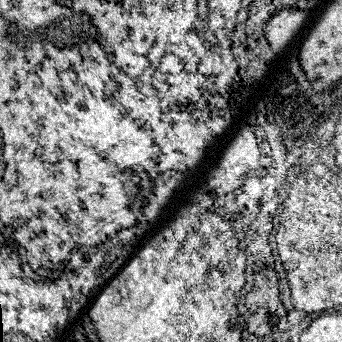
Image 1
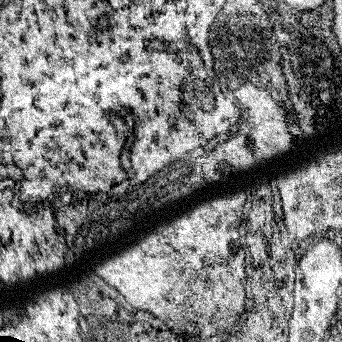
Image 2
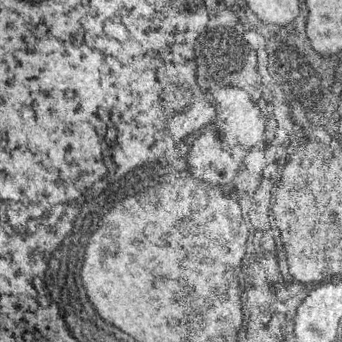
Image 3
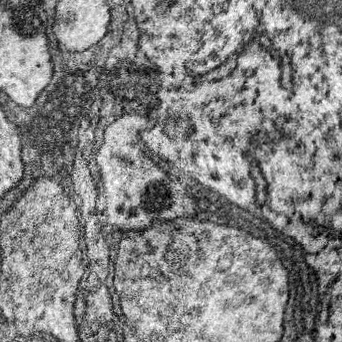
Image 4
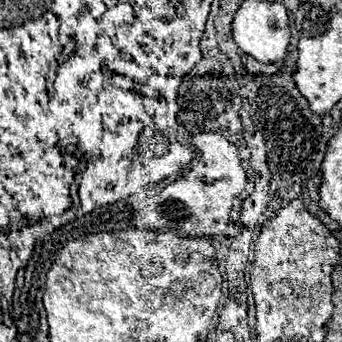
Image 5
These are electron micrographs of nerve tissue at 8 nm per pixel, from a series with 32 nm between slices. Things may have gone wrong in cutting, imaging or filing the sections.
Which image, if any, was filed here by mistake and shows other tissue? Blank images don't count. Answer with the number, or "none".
none

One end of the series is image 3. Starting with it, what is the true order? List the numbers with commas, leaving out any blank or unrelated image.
3, 1, 2, 5, 4

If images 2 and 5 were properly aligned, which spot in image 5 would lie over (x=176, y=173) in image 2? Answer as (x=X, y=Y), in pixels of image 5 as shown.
(x=119, y=213)

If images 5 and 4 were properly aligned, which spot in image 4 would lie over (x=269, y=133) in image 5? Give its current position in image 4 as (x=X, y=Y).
(x=74, y=118)

